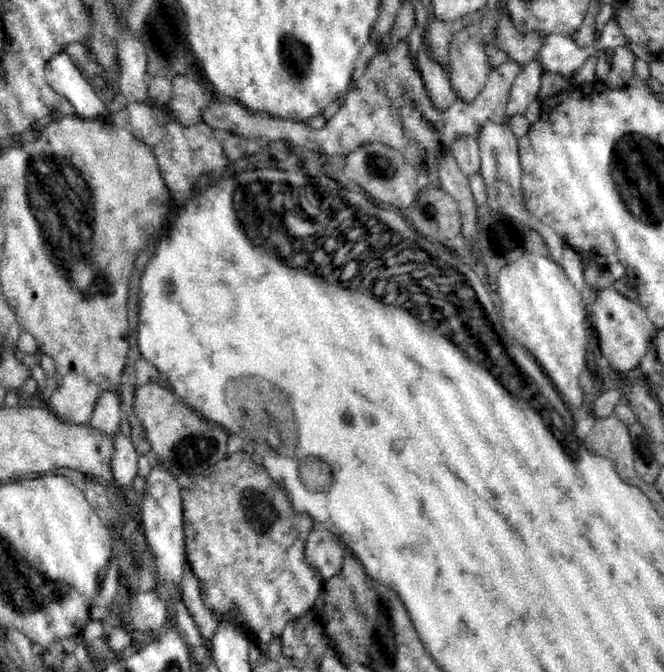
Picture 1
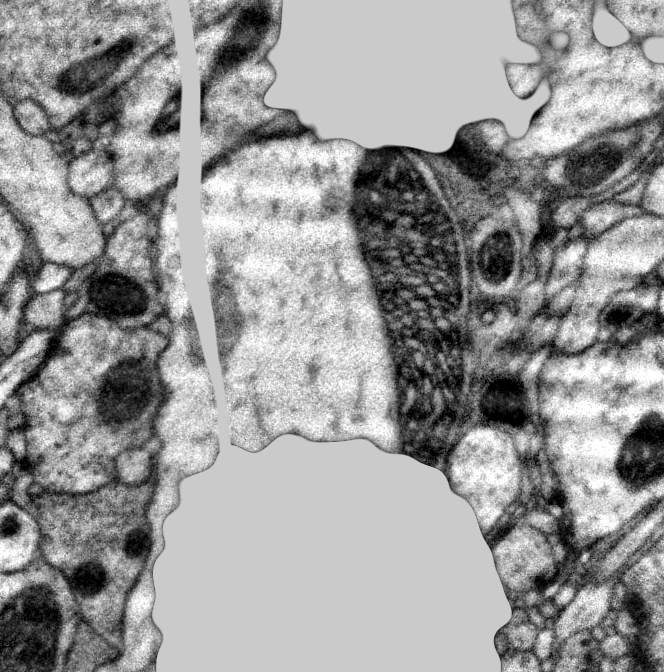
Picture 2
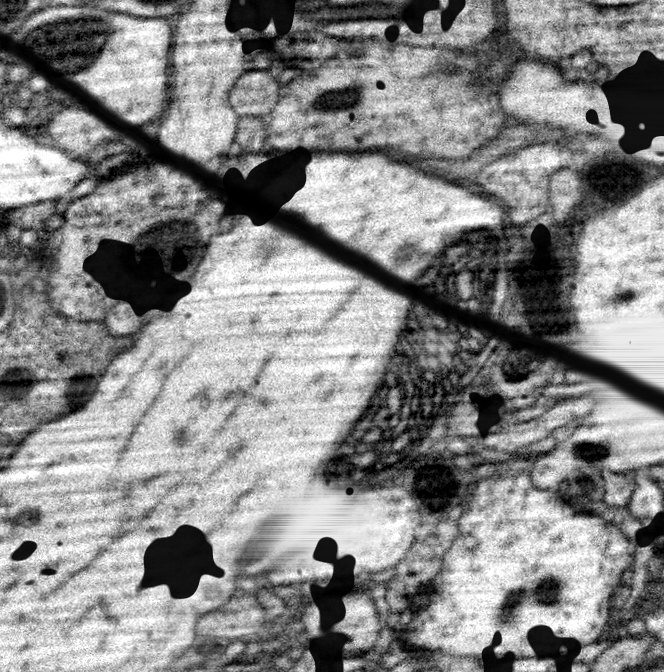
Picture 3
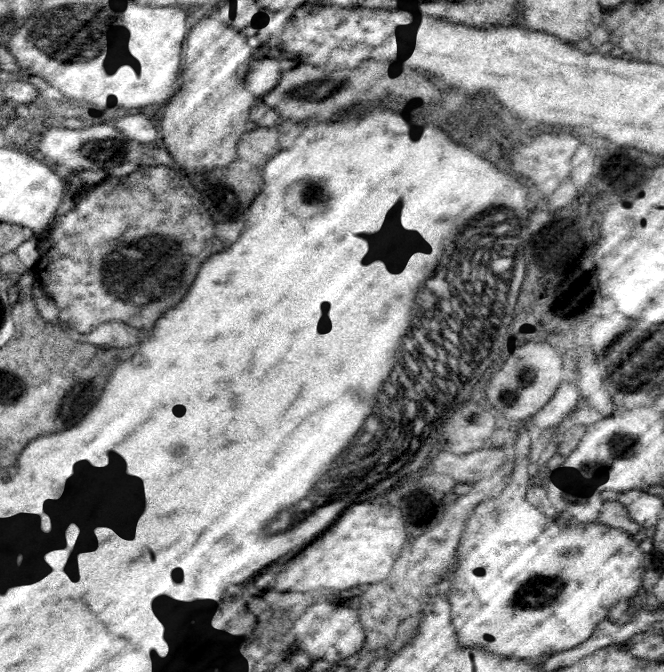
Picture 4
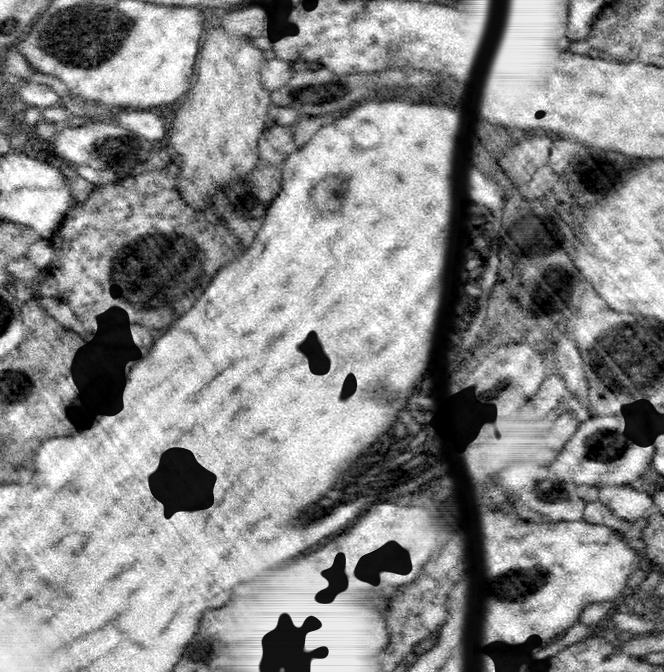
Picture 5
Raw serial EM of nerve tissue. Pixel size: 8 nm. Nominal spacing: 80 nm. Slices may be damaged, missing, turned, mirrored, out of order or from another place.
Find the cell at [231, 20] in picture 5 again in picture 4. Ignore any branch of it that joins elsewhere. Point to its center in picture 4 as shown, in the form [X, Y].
[242, 13]

